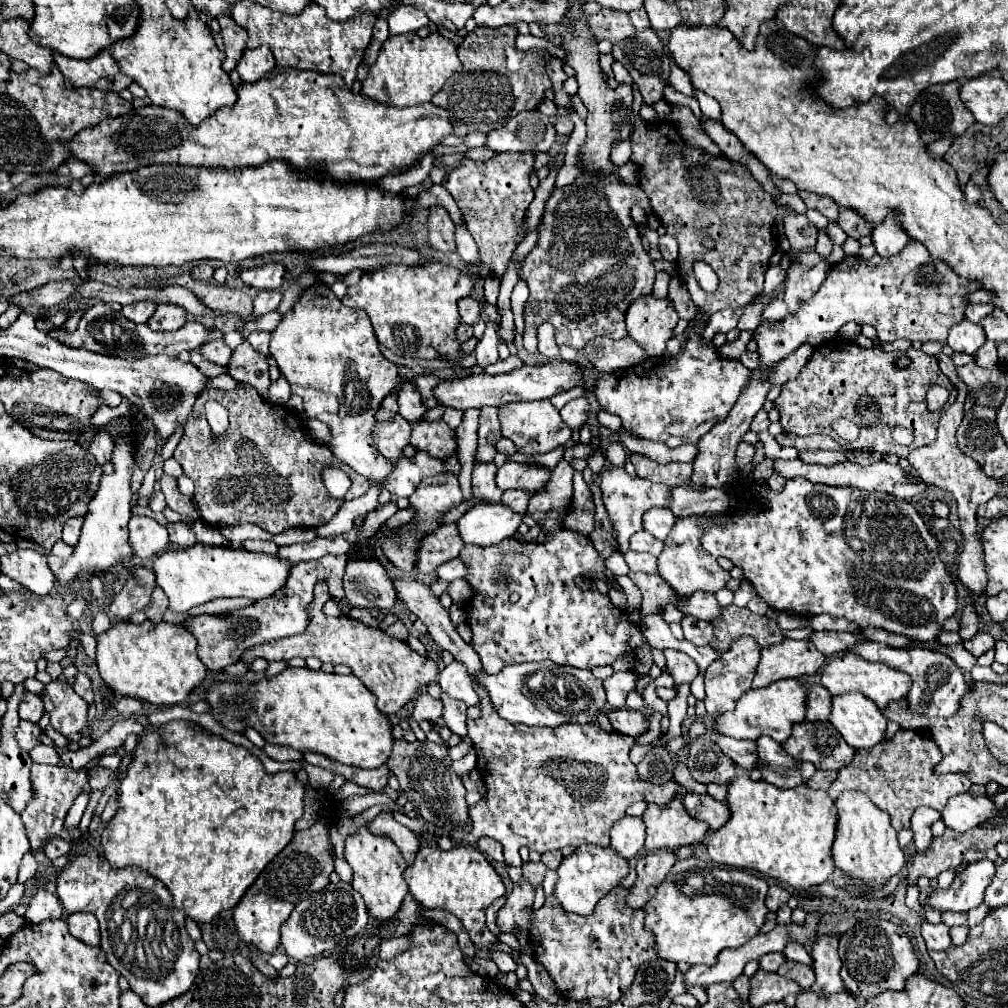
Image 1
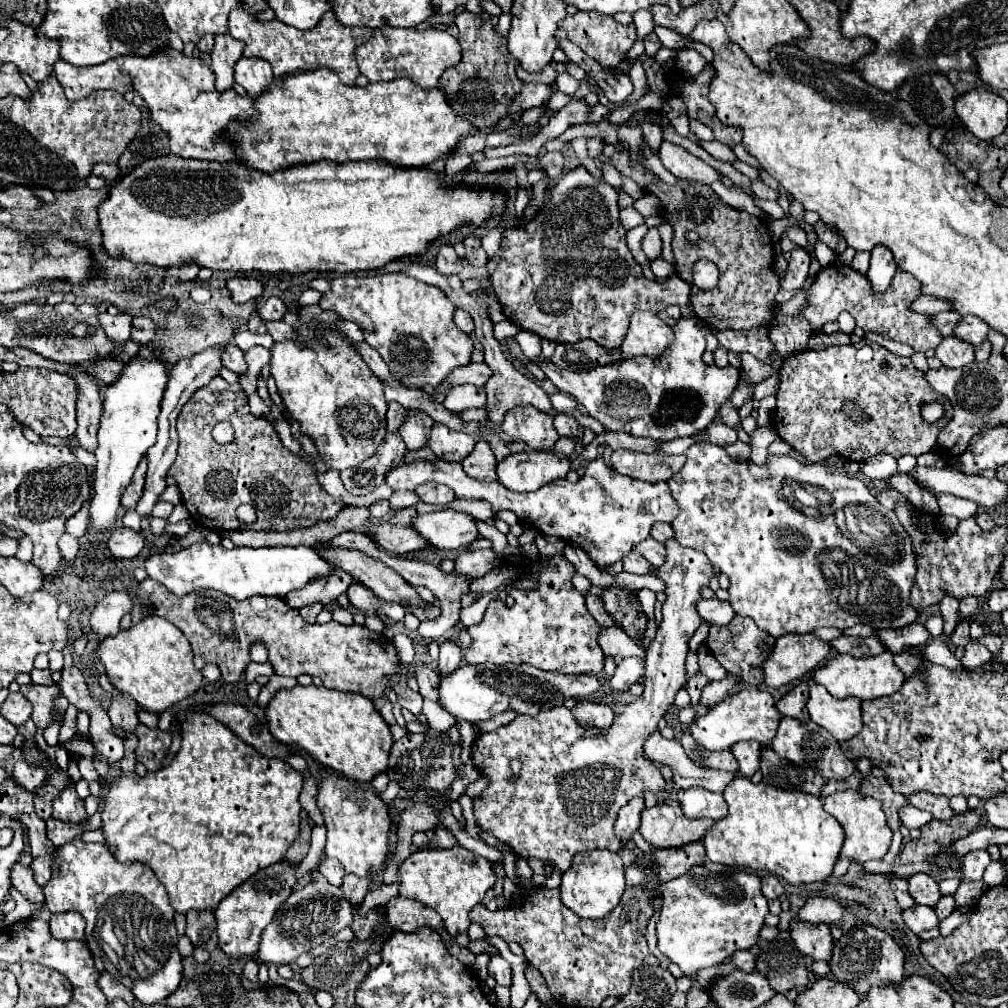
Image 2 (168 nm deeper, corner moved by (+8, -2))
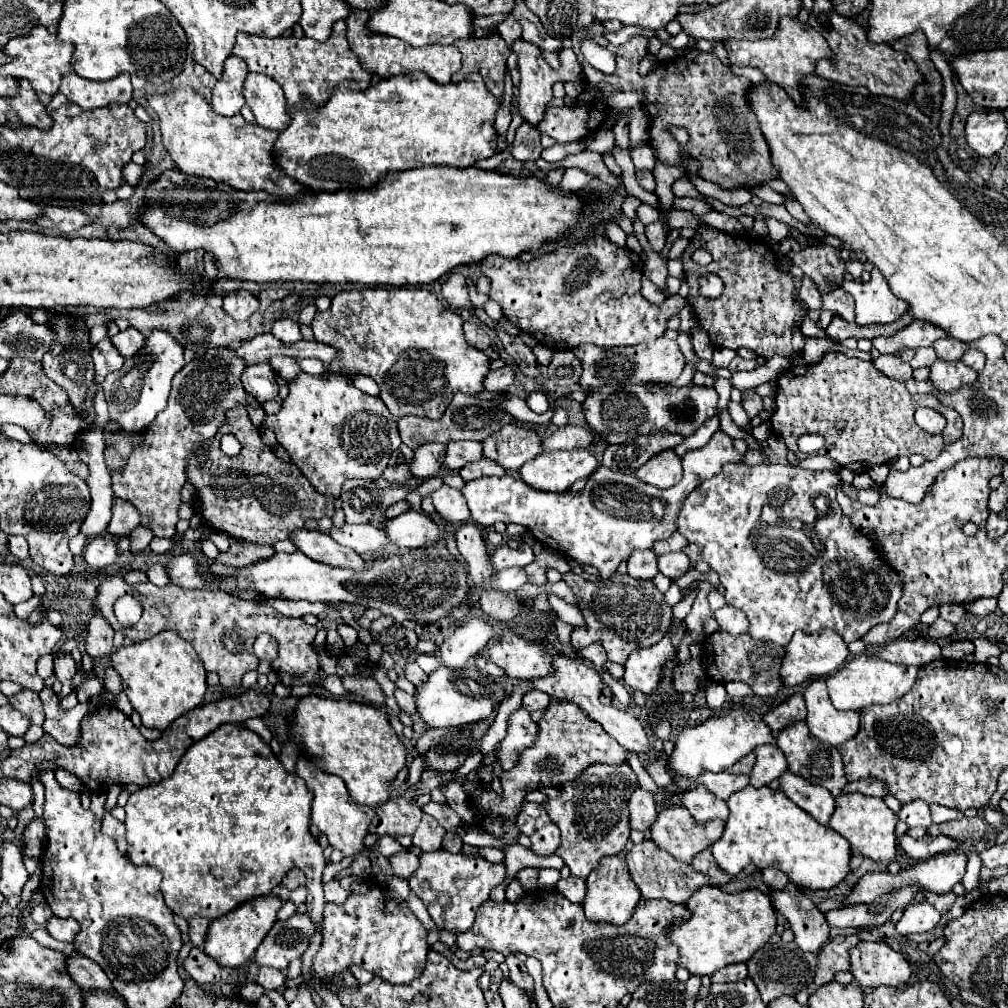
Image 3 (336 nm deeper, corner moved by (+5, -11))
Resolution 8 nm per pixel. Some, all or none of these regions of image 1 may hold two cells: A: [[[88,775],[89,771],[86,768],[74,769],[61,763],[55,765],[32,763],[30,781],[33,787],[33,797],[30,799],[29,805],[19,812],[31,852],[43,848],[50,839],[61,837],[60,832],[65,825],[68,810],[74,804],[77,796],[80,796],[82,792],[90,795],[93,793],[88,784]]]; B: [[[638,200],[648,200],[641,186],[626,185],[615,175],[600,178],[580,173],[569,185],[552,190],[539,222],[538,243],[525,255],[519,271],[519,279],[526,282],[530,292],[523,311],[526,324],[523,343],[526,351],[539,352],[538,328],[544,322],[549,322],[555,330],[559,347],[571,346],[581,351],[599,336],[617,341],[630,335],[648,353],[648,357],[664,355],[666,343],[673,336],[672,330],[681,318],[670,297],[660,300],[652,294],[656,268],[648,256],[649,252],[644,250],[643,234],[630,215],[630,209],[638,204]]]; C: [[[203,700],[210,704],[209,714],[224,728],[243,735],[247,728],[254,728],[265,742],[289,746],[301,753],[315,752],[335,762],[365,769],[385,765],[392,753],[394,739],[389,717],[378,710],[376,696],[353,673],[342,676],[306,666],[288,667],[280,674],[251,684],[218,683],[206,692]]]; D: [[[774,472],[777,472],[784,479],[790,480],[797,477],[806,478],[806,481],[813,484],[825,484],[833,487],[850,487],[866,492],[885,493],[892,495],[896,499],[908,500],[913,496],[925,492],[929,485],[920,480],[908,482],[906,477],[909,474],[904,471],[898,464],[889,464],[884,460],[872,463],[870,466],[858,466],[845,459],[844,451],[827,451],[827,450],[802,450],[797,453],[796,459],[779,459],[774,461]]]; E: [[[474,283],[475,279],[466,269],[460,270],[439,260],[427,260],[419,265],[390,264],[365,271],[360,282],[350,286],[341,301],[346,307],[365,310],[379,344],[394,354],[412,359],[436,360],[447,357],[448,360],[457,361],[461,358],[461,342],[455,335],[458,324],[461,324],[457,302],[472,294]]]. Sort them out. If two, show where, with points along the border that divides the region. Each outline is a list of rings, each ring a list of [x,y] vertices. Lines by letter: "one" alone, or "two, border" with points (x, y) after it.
A: one
B: two, border (651, 293), (638, 297), (625, 311), (624, 323), (629, 334)
C: one
D: two, border (797, 457), (799, 456), (808, 463), (825, 465), (845, 461)
E: one

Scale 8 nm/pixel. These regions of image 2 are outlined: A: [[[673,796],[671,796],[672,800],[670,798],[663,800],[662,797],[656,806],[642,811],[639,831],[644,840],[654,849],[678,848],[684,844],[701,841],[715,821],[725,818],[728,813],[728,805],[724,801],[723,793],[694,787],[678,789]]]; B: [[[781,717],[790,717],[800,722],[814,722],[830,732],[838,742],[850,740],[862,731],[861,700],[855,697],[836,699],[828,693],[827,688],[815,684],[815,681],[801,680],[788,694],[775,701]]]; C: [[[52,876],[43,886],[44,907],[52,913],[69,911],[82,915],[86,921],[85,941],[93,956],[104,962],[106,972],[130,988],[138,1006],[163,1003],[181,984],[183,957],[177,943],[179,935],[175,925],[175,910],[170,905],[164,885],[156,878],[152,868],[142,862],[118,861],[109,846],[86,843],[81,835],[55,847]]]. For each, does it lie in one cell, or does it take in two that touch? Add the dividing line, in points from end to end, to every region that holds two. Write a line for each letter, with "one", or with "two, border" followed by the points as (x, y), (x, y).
A: two, border (673, 797), (677, 799), (681, 811), (690, 819), (705, 817), (715, 820)
B: two, border (808, 680), (808, 697), (805, 707), (810, 720)
C: one

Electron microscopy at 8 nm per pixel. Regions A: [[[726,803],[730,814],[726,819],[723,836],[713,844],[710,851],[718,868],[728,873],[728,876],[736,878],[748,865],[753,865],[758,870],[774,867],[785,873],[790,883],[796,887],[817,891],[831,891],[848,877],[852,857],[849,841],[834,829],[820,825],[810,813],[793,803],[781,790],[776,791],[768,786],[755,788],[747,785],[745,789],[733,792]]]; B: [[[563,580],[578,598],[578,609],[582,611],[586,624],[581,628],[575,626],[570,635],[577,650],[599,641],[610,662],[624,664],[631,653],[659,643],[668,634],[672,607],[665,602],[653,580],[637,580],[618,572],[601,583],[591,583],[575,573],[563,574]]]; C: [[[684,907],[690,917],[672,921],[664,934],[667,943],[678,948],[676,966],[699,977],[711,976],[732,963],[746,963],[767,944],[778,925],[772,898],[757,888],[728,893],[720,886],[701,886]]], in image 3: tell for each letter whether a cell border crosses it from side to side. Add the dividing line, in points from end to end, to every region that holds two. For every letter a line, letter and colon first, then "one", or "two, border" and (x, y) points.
A: one
B: one
C: one

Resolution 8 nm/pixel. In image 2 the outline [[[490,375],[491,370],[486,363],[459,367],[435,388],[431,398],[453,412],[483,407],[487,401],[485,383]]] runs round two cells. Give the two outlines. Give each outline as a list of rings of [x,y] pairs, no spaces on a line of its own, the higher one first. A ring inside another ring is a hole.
[[[471,363],[468,366],[459,367],[449,375],[444,381],[435,388],[435,393],[431,394],[434,401],[443,403],[446,395],[452,387],[463,384],[473,384],[473,386],[485,387],[485,383],[489,380],[491,370],[486,363]]]
[[[463,384],[452,387],[443,404],[445,404],[445,408],[452,409],[453,412],[462,412],[462,410],[483,407],[486,405],[486,401],[485,387]]]

